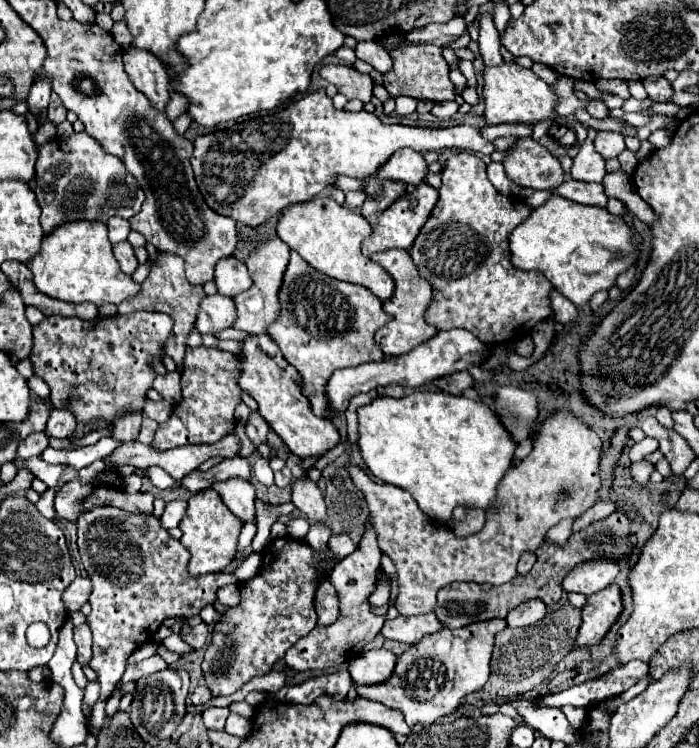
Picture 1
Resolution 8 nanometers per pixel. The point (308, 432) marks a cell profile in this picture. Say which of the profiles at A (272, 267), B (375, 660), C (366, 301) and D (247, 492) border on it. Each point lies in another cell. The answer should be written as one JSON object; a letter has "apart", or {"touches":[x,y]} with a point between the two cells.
{"A":{"touches":[258,333]},"B":"apart","C":{"touches":[297,373]},"D":"apart"}

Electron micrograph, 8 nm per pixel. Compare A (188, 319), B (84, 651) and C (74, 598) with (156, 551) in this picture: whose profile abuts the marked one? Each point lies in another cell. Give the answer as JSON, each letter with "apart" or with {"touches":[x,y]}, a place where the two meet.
{"A":"apart","B":{"touches":[92,641]},"C":{"touches":[91,588]}}

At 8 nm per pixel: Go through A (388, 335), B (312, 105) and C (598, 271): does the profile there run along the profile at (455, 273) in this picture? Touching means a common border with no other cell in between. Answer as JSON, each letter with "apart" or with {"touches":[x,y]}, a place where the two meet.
{"A":{"touches":[431,289]},"B":{"touches":[471,152]},"C":{"touches":[517,266]}}

